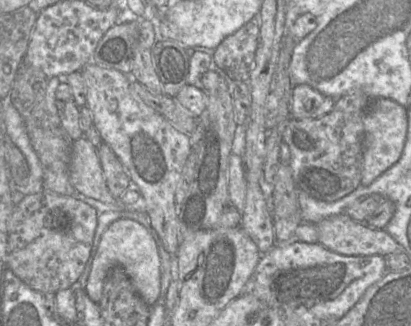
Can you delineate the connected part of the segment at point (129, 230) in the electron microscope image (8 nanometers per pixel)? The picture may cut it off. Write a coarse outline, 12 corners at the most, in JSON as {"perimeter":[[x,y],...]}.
{"perimeter":[[133,219],[113,222],[100,239],[86,293],[100,301],[113,267],[128,274],[149,306],[161,289],[152,234]]}

